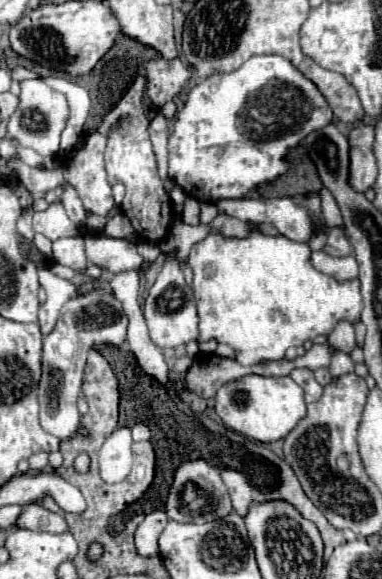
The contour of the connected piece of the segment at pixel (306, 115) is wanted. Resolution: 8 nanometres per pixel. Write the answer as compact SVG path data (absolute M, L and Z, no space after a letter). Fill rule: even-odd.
M257 55L257 57L251 57L249 61L245 61L237 71L231 71L231 73L217 73L217 75L211 75L207 77L205 81L197 83L191 91L189 91L189 99L185 103L185 107L177 113L177 119L175 119L175 129L169 137L169 179L173 183L177 183L179 187L183 187L183 191L201 201L201 203L217 203L221 199L241 199L245 197L251 189L255 189L257 185L261 183L273 183L277 177L285 175L289 171L289 161L287 161L287 155L299 145L299 141L305 139L305 135L309 135L309 131L319 131L321 127L333 123L333 111L327 103L327 99L321 95L321 91L301 73L297 71L285 57L279 57L279 55ZM251 105L251 135L249 131L245 131L245 107Z

